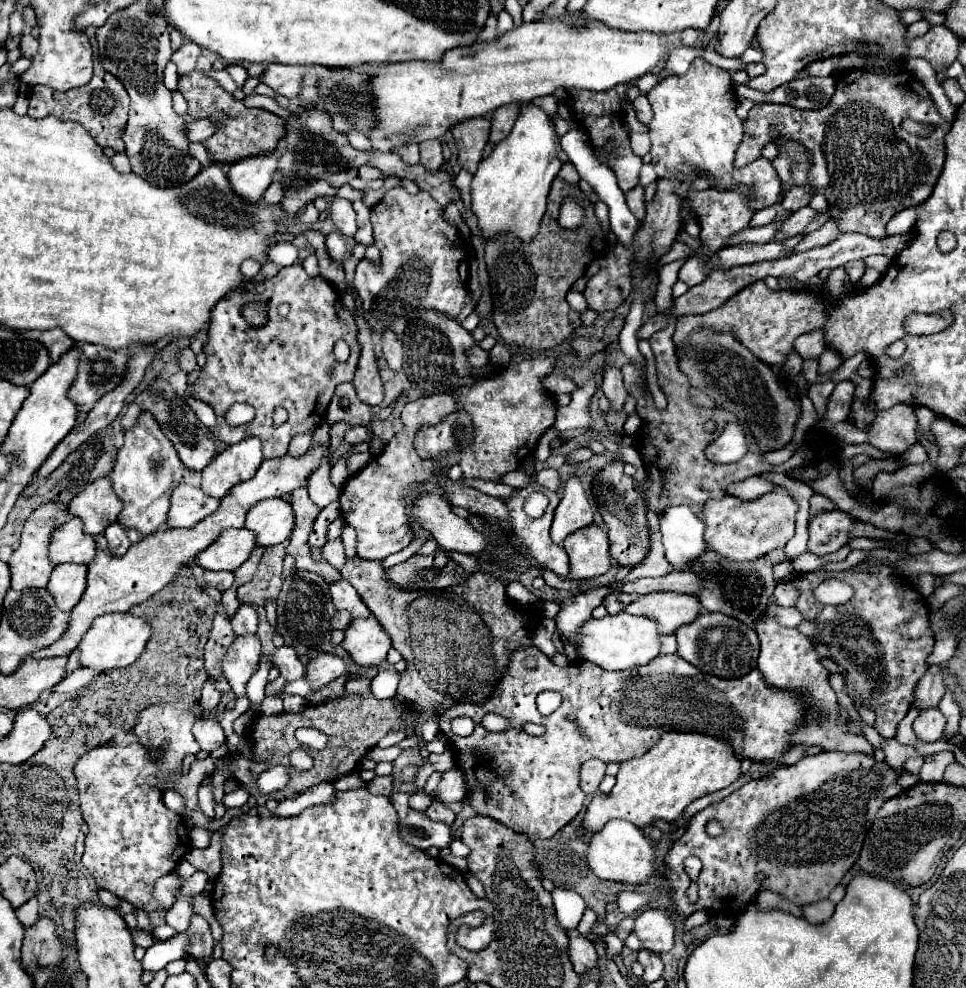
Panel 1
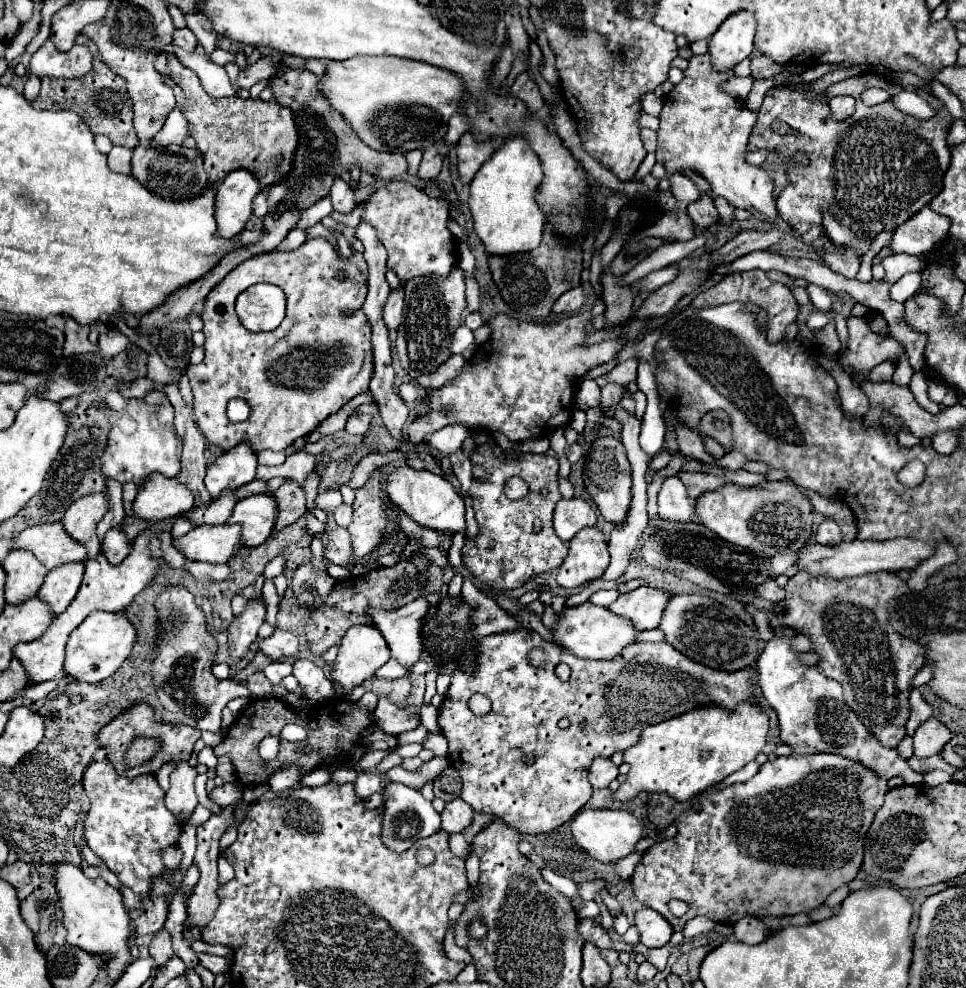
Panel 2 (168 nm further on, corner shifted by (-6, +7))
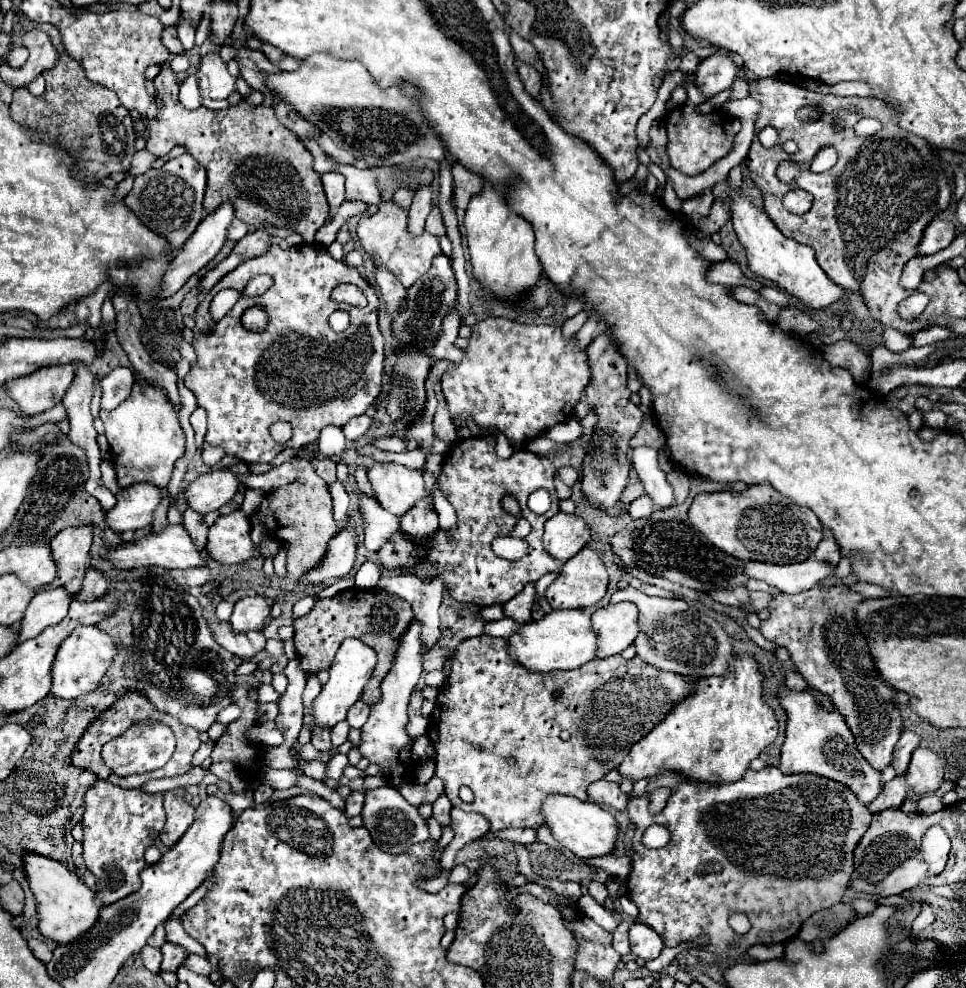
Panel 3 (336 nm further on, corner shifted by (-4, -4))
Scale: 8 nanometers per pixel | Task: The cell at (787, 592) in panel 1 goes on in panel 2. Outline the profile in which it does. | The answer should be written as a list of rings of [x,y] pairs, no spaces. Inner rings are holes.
[[[769,580],[765,582],[763,586],[759,586],[759,594],[763,600],[769,600],[769,602],[781,602],[785,598],[785,590],[781,586],[775,584],[775,580]]]

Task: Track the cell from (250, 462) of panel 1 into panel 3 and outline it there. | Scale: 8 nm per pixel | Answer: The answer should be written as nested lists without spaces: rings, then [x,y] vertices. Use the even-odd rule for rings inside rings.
[[[213,469],[207,475],[197,477],[185,489],[185,503],[193,507],[193,511],[205,515],[209,511],[217,511],[221,505],[229,503],[237,493],[239,479],[229,469]]]

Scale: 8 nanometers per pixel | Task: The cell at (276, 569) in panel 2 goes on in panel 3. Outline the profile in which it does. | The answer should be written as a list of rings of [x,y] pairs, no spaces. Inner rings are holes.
[[[261,595],[253,597],[243,597],[235,603],[233,613],[231,613],[231,625],[235,631],[245,633],[245,631],[259,631],[269,617],[269,605],[267,599]]]

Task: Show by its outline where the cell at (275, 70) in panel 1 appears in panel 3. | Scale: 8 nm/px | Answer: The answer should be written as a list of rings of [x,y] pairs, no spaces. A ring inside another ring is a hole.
[[[217,51],[203,55],[197,71],[197,83],[201,97],[227,99],[231,93],[235,93],[235,77],[229,75]]]

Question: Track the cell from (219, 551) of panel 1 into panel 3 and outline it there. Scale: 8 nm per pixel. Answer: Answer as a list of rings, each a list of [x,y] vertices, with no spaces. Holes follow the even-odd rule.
[[[167,525],[161,533],[149,533],[143,539],[135,539],[129,543],[121,543],[115,549],[109,549],[109,553],[101,555],[103,559],[111,561],[115,569],[131,571],[139,567],[163,567],[163,569],[189,569],[189,567],[203,567],[207,565],[209,555],[205,551],[197,551],[189,533],[183,525]]]

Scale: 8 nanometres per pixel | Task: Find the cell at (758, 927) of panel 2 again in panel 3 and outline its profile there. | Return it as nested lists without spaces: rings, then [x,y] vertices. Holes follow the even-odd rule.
[[[753,945],[747,953],[755,961],[773,961],[785,955],[785,945]]]

